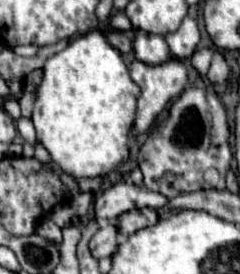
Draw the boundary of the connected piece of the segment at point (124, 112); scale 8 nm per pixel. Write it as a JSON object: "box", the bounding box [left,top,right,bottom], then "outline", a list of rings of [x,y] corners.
{"box":[31,30,139,176],"outline":[[[99,30],[73,38],[65,50],[51,56],[43,66],[43,80],[37,90],[31,118],[37,140],[69,176],[107,176],[129,160],[131,128],[139,92],[121,54]]]}

